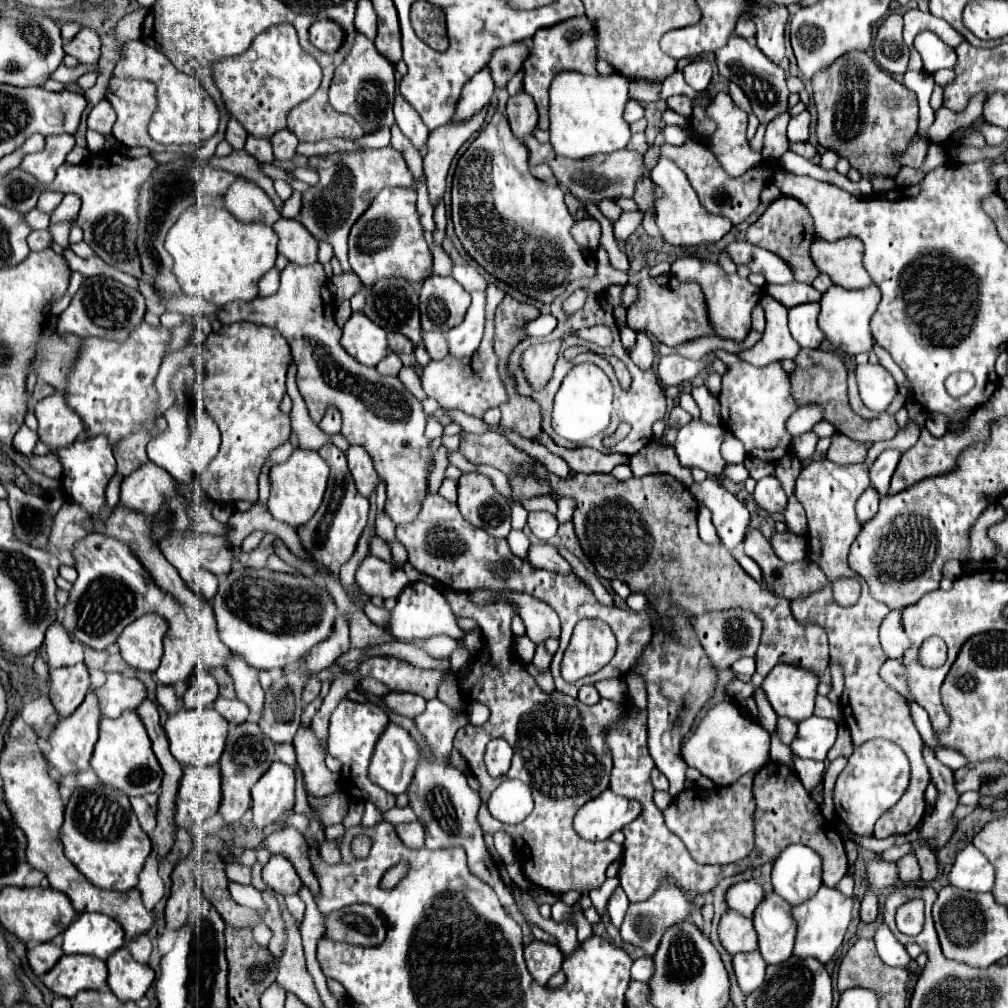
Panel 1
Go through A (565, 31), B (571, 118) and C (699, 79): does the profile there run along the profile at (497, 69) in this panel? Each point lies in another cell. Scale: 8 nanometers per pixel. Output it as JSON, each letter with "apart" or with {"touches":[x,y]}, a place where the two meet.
{"A":{"touches":[524,60]},"B":"apart","C":"apart"}

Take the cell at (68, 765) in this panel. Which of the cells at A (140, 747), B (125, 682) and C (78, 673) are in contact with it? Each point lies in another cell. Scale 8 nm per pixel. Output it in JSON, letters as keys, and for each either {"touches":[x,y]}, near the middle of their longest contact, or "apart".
{"A":{"touches":[96,741]},"B":{"touches":[98,702]},"C":{"touches":[78,706]}}

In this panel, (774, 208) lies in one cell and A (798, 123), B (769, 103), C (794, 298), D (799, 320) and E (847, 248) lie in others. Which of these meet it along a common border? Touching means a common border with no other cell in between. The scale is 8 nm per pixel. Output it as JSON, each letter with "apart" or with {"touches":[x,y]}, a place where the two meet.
{"A":"apart","B":"apart","C":{"touches":[802,282]},"D":"apart","E":{"touches":[812,258]}}

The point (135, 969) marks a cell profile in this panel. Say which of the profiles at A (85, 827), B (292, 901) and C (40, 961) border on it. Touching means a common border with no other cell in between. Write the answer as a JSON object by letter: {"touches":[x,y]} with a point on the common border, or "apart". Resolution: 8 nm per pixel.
{"A":"apart","B":"apart","C":"apart"}

